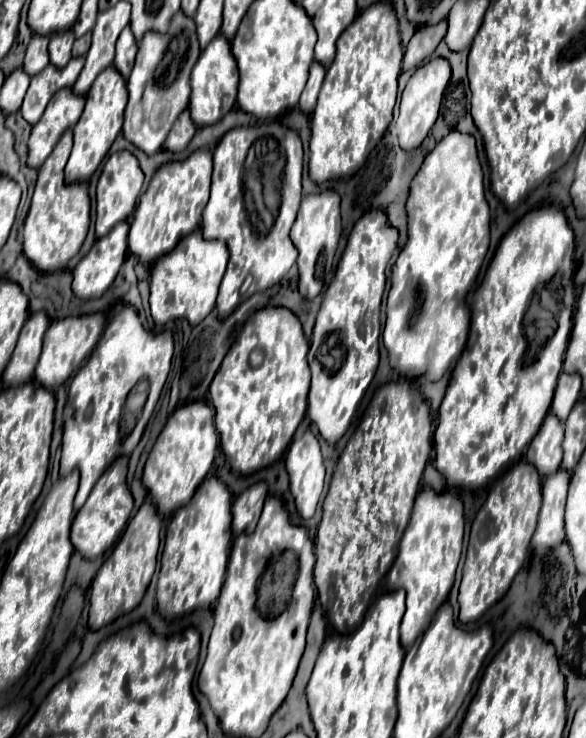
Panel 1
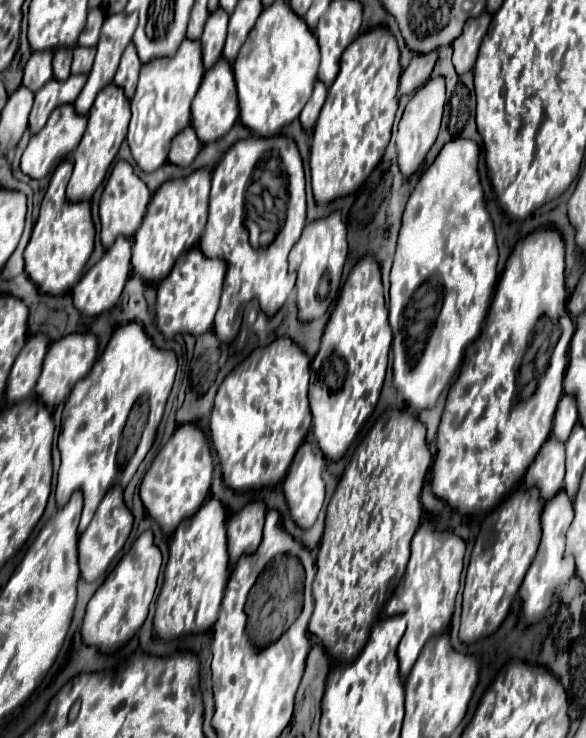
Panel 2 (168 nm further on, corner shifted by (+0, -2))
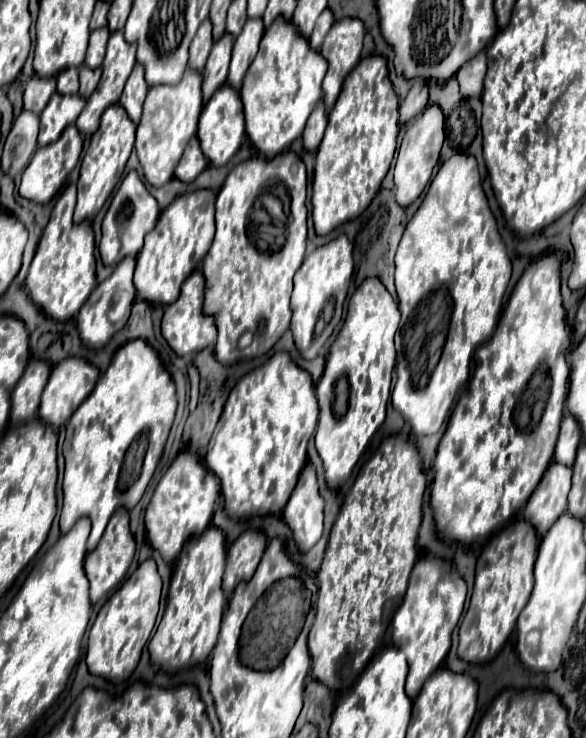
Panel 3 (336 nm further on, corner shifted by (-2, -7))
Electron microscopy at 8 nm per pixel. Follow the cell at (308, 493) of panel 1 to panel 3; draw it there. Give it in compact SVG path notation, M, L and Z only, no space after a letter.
M307 463L283 509L283 519L291 527L301 551L309 551L323 533L323 505L325 501L319 493L315 467Z

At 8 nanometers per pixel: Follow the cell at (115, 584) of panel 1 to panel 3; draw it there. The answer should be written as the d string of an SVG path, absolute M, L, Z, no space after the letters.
M149 557L125 579L125 583L103 603L93 627L89 631L85 661L89 673L105 677L113 683L125 681L139 663L141 651L153 631L161 597L161 575L157 573L155 561Z

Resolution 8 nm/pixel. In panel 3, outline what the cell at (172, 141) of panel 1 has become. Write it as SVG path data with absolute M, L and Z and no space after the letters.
M193 137L189 141L189 145L185 147L185 153L183 153L179 165L175 167L175 177L181 179L181 181L185 181L185 183L191 183L205 167L207 167L207 159L201 153L197 137Z

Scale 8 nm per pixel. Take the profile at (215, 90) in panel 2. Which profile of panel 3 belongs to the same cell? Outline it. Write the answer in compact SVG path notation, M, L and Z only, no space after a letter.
M229 83L219 87L213 97L205 103L201 115L199 115L199 129L197 137L201 141L201 151L205 157L209 157L209 163L215 167L225 165L235 151L241 147L243 137L245 137L245 123L243 123L243 109L241 109L241 99L239 91L233 89Z

